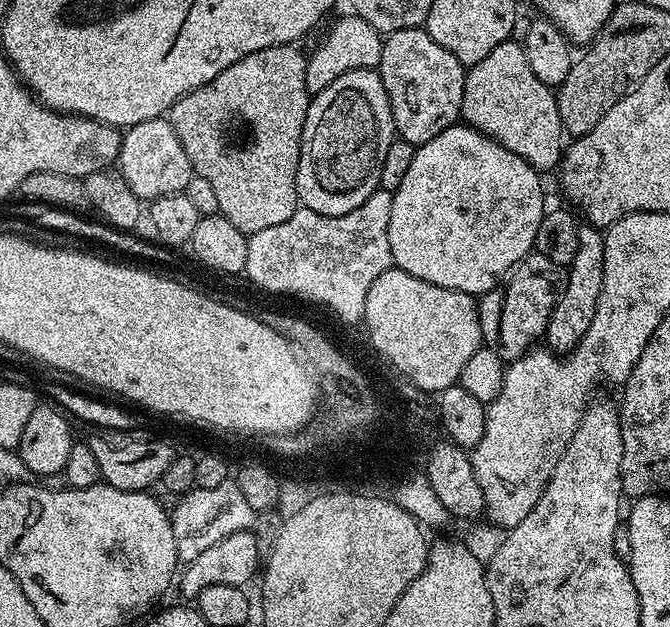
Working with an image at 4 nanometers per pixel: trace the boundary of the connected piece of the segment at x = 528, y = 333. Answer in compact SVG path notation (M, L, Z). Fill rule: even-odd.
M535 250L512 269L502 288L504 301L500 304L500 329L494 341L496 353L504 361L511 362L523 356L543 337L550 314L560 297L558 290L563 288L565 279L566 272L561 265L550 262L550 258Z

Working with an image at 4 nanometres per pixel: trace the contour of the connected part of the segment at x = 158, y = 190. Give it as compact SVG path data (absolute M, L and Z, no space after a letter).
M168 118L138 122L121 135L118 171L142 202L184 192L194 175L190 158L186 158L186 150L182 150L182 142L178 142L178 134L174 134Z

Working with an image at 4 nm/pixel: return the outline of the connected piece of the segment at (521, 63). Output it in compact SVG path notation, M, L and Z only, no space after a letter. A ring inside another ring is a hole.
M509 38L506 42L494 46L494 50L490 50L490 54L486 54L486 58L482 58L482 62L471 65L467 69L460 114L463 123L468 127L476 128L494 142L506 146L506 150L510 150L514 154L518 154L518 158L530 162L530 166L541 174L547 174L551 168L553 171L564 158L566 133L562 126L562 118L558 114L556 92L547 88L542 82L538 82L538 78L534 78L534 70L530 70L530 61L526 58L526 50L519 40Z

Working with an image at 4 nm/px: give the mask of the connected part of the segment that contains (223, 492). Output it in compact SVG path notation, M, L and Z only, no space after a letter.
M229 482L222 486L214 486L210 490L195 487L190 492L184 493L175 501L176 509L171 509L172 529L174 530L174 546L176 547L176 559L187 562L198 558L214 542L222 542L230 534L247 532L258 520L257 513L253 512L250 502L242 498L242 490L238 490L235 482Z

